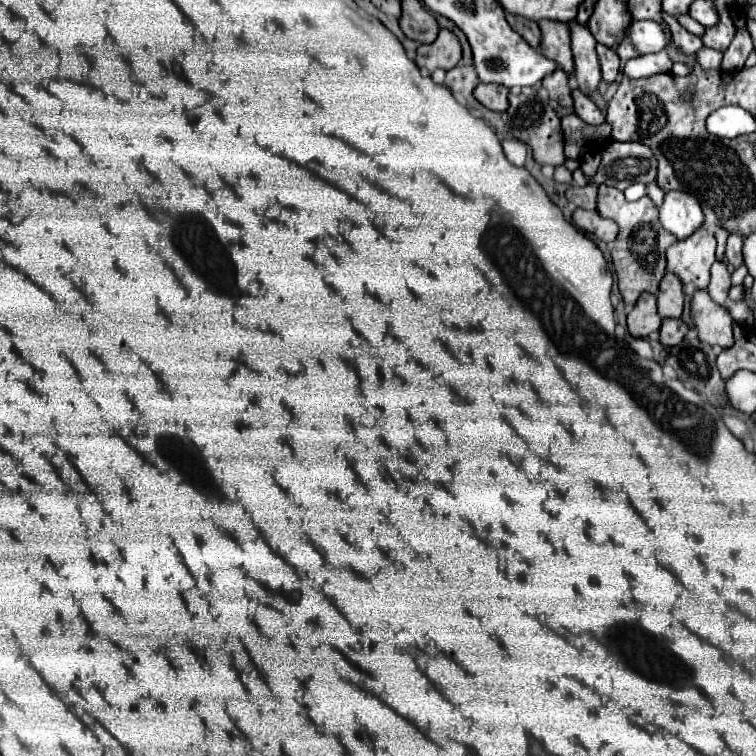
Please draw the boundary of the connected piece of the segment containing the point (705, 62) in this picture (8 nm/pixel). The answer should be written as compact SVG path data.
M705 46L697 52L698 62L704 70L720 70L722 58L722 52Z

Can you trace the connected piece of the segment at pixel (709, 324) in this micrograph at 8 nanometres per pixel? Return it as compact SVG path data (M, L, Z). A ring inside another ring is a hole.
M696 290L692 296L692 320L698 328L698 338L710 346L718 344L730 348L734 344L732 336L732 316L726 306L716 304L708 290Z

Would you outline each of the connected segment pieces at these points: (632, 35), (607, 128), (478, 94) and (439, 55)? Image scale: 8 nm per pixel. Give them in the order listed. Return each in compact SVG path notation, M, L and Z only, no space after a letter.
M634 20L626 30L626 38L640 54L660 52L666 46L666 36L662 32L662 26L654 20Z
M568 114L562 118L566 156L572 160L582 160L588 152L602 152L602 148L610 142L612 126L608 122L600 126L586 124L580 116Z
M478 84L474 88L474 98L488 110L506 112L508 110L508 88L498 84Z
M440 30L438 38L432 44L418 46L416 64L426 72L434 72L436 68L450 70L462 60L462 48L454 32Z

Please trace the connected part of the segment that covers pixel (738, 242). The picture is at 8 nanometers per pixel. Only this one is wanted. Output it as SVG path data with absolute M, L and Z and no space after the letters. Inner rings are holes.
M736 232L728 236L728 244L726 244L726 258L728 258L728 262L730 262L734 268L738 268L738 266L742 264L742 242L744 242L744 238L742 238L742 236L738 236Z

